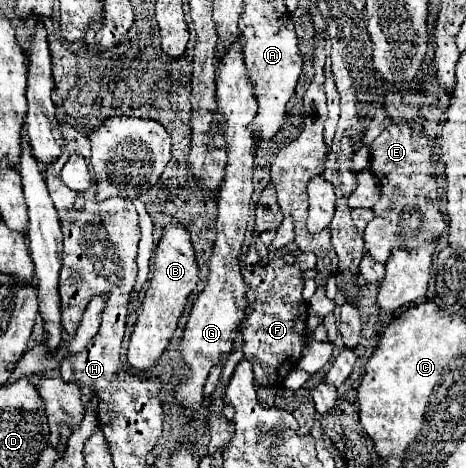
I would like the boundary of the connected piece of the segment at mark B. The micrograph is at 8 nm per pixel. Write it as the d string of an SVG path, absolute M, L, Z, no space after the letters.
M173 223L173 225L165 227L165 233L157 245L153 263L155 263L155 273L149 279L151 285L137 311L137 323L133 327L133 333L129 339L129 351L127 351L129 367L135 373L149 371L155 365L155 361L159 359L159 355L165 351L165 347L177 327L177 319L185 309L187 297L191 295L191 291L195 289L195 283L199 281L199 267L197 267L197 261L193 255L193 245L191 245L187 229L183 225Z

